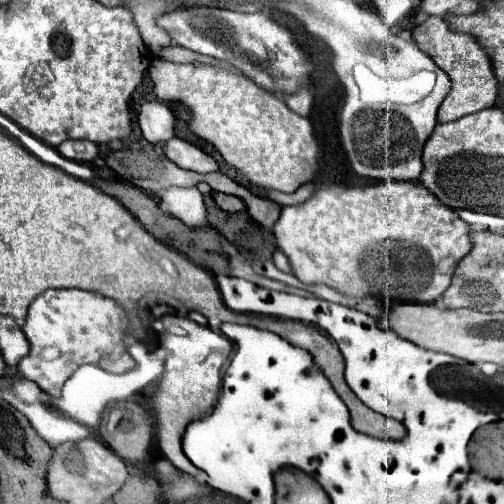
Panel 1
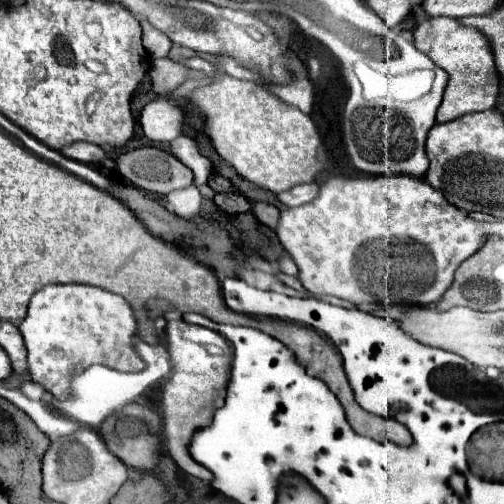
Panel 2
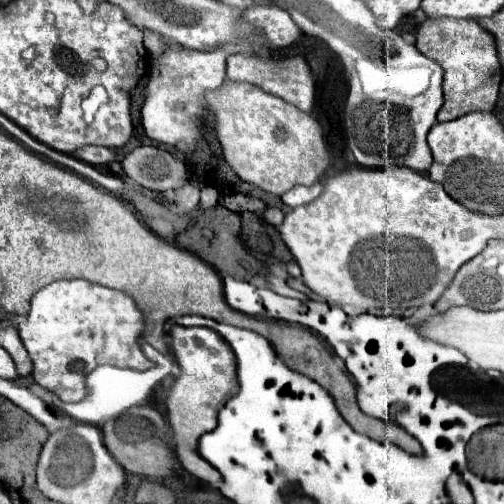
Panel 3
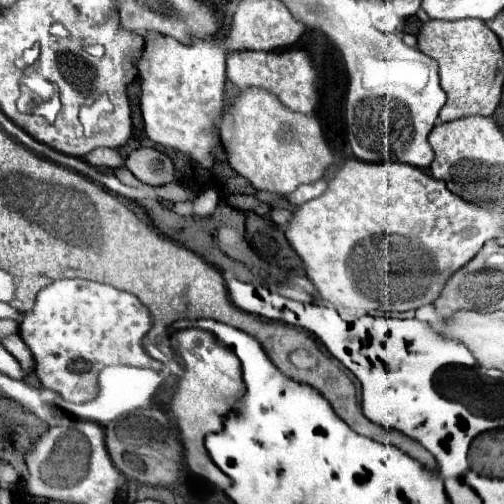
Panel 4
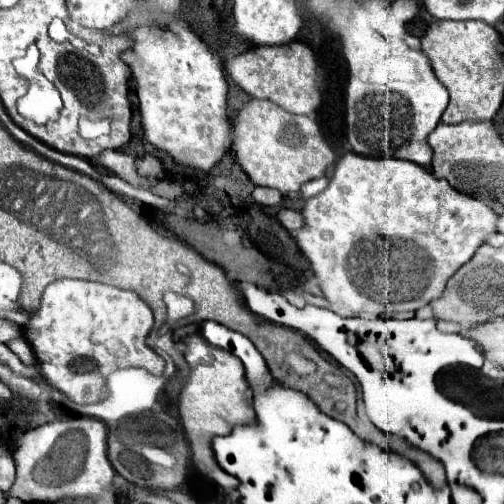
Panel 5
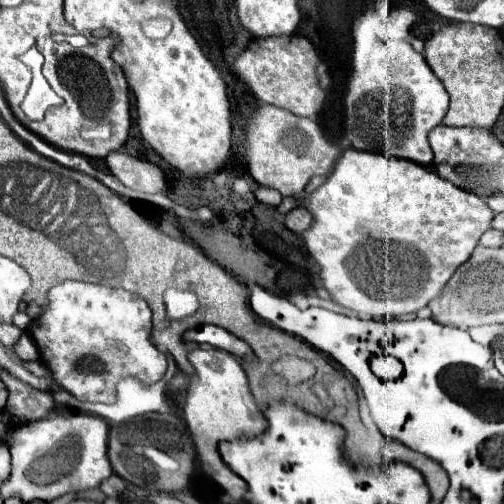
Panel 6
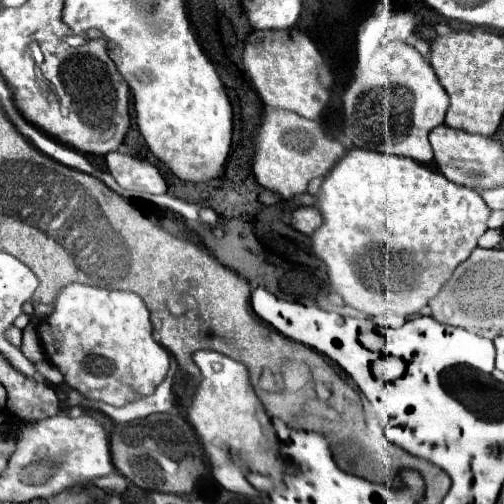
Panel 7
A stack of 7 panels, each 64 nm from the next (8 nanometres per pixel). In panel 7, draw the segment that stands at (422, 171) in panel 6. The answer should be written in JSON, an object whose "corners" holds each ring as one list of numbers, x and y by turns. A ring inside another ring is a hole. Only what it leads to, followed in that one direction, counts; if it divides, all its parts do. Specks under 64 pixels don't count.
{"corners":[[360,148,348,150,346,156,340,158,338,164,332,168,332,172,324,178,320,194,316,196,314,208,322,214,322,224,320,224,320,228,316,228,310,234,312,252,314,252,316,258,320,258,326,264,330,288,336,290,342,296,344,304,348,304,356,310,362,310,370,316,382,316,382,314,410,316,410,314,418,314,440,292,440,288,448,282,454,268,458,264,462,264,472,254,478,238,488,230,486,222,488,222,488,216,490,216,490,208,484,204,484,200,480,198,480,194,476,190,466,188,466,186,458,186,458,184,446,180,444,176,440,176,438,172,432,172,426,166,422,166,422,164,410,160,410,158,400,158,400,156,390,156,390,154,380,154,380,152,360,150]]}

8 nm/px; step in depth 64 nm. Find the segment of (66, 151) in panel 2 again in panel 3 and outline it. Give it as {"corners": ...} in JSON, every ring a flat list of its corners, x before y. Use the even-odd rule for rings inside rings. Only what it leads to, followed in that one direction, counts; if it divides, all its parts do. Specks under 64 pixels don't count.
{"corners":[[84,146,84,148,78,148,76,152,72,152,72,156,82,160,82,162,88,162,92,166,108,164,114,160,114,152,104,148,104,146]]}

